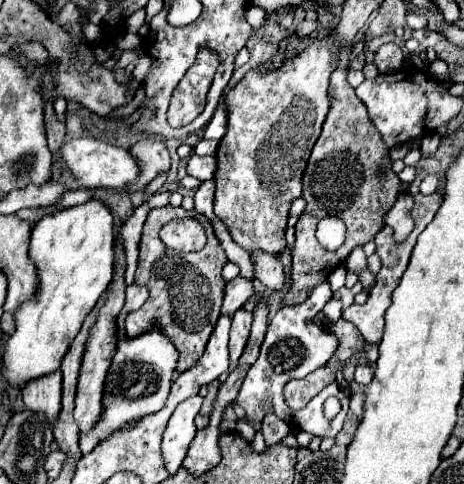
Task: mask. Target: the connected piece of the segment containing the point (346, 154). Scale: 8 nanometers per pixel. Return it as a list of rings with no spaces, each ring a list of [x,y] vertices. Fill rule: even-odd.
[[[346,47],[338,53],[340,61],[338,61],[338,69],[332,73],[330,79],[330,99],[332,99],[332,107],[330,113],[326,117],[326,123],[322,127],[322,135],[318,139],[318,143],[314,145],[314,151],[310,155],[308,167],[304,171],[302,177],[302,197],[306,199],[306,209],[302,211],[298,223],[296,223],[296,243],[292,247],[292,285],[288,289],[288,293],[284,295],[284,305],[296,305],[300,301],[304,301],[312,287],[324,283],[328,279],[328,275],[346,261],[346,257],[350,255],[350,251],[354,247],[360,247],[368,241],[372,241],[376,237],[376,233],[380,231],[380,227],[384,227],[384,215],[386,211],[396,203],[398,199],[398,187],[400,187],[400,179],[398,175],[392,171],[392,161],[388,155],[388,147],[386,143],[380,139],[380,133],[376,131],[376,127],[370,123],[368,115],[366,115],[366,107],[364,103],[358,99],[358,95],[354,93],[354,87],[348,85],[346,81],[346,65],[348,65],[348,57],[350,57],[352,47]],[[324,217],[338,217],[346,223],[346,241],[342,243],[342,247],[338,247],[336,251],[328,251],[324,249],[318,239],[316,239],[316,225],[320,219]]]

